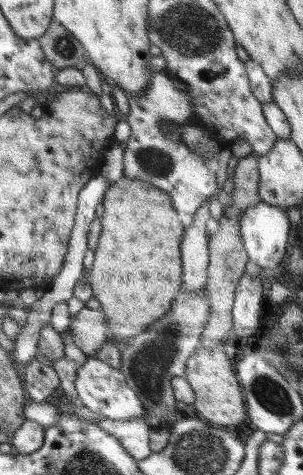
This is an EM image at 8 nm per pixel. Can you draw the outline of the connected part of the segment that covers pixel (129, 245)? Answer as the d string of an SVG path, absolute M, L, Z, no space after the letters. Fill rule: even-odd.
M122 177L110 185L104 194L99 217L102 217L102 231L94 252L94 265L90 267L89 279L93 297L98 299L102 313L105 314L109 336L123 345L148 330L166 313L170 313L172 301L182 285L180 241L184 237L184 225L178 221L179 215L174 211L167 191L158 189L152 183L127 177Z

